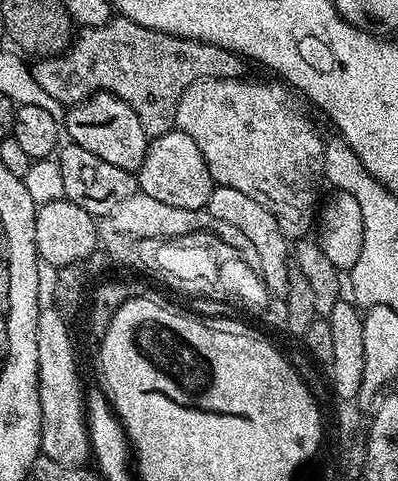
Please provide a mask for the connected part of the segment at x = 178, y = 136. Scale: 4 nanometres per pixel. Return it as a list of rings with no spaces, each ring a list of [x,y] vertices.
[[[177,127],[147,144],[144,163],[136,176],[138,188],[144,195],[152,195],[152,199],[160,199],[160,203],[168,203],[168,207],[181,209],[205,209],[210,193],[216,187],[210,178],[208,163],[204,163],[204,155],[200,155],[200,147]]]

